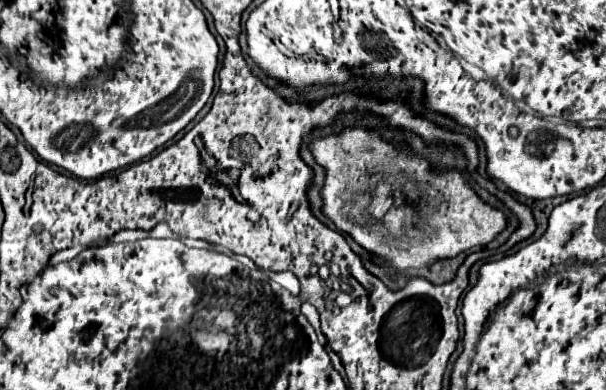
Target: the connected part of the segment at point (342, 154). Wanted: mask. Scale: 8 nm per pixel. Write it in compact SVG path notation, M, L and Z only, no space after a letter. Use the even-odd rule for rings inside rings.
M347 128L347 130L343 130L343 132L337 134L337 136L325 136L325 138L315 140L313 146L311 146L311 150L313 150L317 162L319 162L326 171L325 184L321 190L321 195L324 199L322 212L335 222L335 226L339 232L341 232L341 230L343 230L343 232L341 232L343 234L351 232L351 236L353 236L363 248L371 250L377 260L389 260L395 270L421 268L421 266L427 266L427 264L431 264L431 262L435 262L435 260L439 260L439 258L451 258L451 256L457 256L459 252L469 250L469 248L473 248L473 246L489 244L489 242L505 228L505 216L503 216L503 212L501 212L501 210L495 210L495 208L491 208L491 206L487 206L487 204L463 182L463 178L459 176L457 170L447 170L447 172L431 174L431 172L427 170L427 162L409 156L409 152L407 152L407 156L405 156L403 150L399 150L397 146L393 146L393 144L381 140L375 132L373 132L373 134L367 134L367 132L363 132L363 130L349 130L349 128Z

